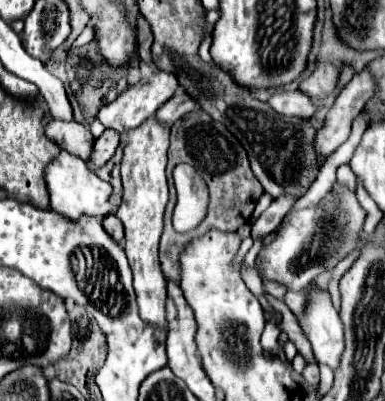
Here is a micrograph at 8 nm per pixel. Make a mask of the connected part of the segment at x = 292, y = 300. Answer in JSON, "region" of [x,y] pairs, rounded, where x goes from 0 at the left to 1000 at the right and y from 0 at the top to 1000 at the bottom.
{"region":[[[782,726],[782,731],[745,731],[740,736],[740,756],[751,761],[751,771],[766,781],[766,786],[777,786],[782,776],[787,776],[787,766],[792,766],[792,726]]]}

